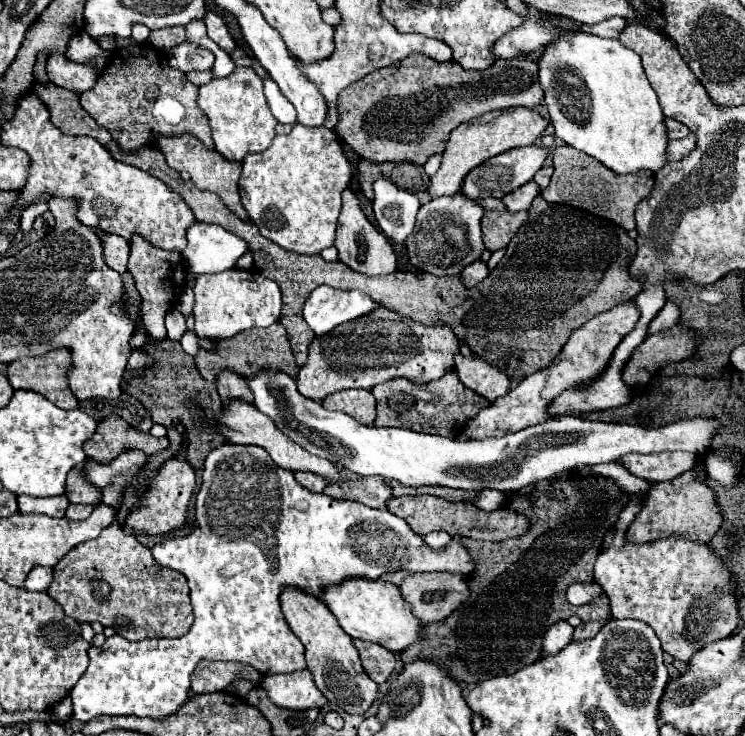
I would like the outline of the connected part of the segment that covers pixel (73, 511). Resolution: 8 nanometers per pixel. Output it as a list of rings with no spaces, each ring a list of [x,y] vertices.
[[[70,504],[66,510],[66,518],[70,520],[84,520],[86,516],[92,514],[96,504]]]

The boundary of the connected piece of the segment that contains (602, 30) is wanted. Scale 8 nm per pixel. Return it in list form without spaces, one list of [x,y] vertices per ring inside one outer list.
[[[608,18],[604,22],[598,22],[598,24],[580,24],[580,32],[586,32],[586,34],[596,34],[600,38],[618,38],[622,28],[626,26],[626,20],[624,18]]]

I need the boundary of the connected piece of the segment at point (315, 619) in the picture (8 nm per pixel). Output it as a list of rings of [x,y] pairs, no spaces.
[[[286,588],[280,598],[282,598],[282,612],[286,616],[290,630],[300,638],[300,642],[306,648],[304,652],[306,664],[314,676],[318,690],[332,704],[338,704],[344,712],[364,714],[380,694],[378,694],[378,684],[374,684],[366,674],[366,670],[362,668],[352,638],[340,628],[336,616],[318,598],[294,588]]]

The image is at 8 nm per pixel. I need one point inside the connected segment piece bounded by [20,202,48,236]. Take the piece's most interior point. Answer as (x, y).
(29, 216)

